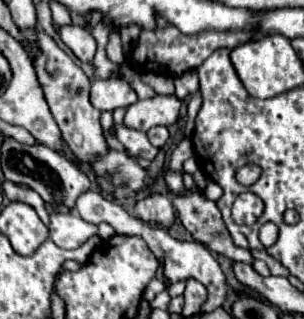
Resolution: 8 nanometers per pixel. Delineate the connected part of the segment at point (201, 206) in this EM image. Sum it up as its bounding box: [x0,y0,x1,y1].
[172,173,254,265]

